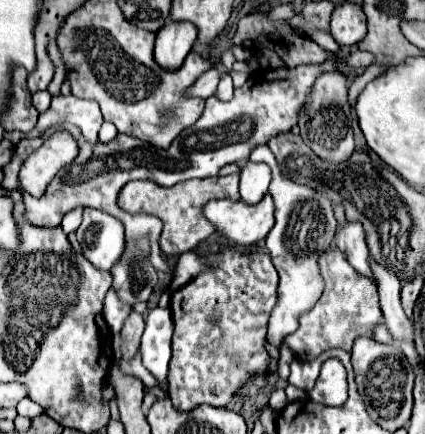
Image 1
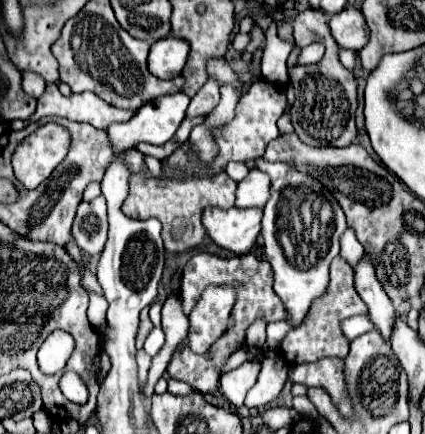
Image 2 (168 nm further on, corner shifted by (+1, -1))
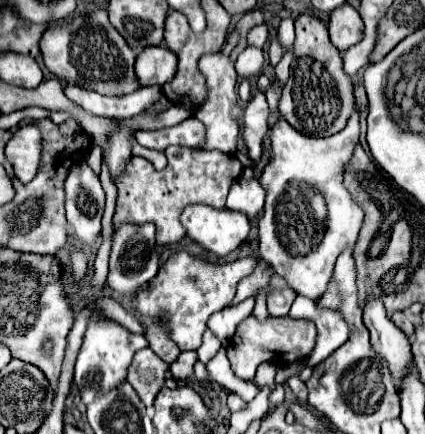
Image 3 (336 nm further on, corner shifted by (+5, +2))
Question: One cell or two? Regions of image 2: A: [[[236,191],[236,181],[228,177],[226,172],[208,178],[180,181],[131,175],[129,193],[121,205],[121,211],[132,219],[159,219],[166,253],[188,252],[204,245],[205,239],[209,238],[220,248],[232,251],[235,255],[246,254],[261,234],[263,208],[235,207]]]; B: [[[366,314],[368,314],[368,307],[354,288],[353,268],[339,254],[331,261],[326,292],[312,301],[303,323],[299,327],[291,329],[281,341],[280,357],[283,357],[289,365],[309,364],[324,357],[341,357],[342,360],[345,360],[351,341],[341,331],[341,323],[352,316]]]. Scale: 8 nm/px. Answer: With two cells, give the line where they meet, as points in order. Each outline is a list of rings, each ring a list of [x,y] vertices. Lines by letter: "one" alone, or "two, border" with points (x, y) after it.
A: two, border (234, 207), (209, 205), (201, 212), (201, 222), (207, 237)
B: one

